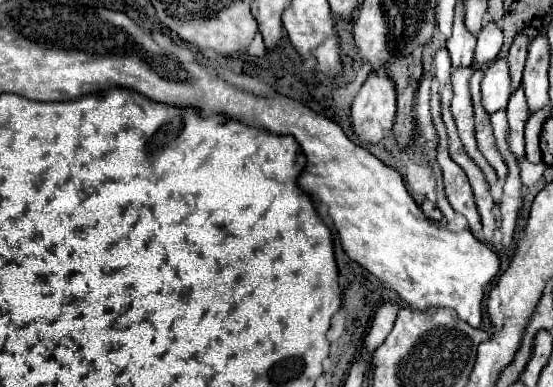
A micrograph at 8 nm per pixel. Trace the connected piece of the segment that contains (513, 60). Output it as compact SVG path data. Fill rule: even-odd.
M519 33L509 49L507 55L507 65L509 65L509 75L511 75L511 89L517 91L517 87L521 85L521 75L523 75L523 65L527 59L527 47L529 47L529 39L525 37L525 33Z

